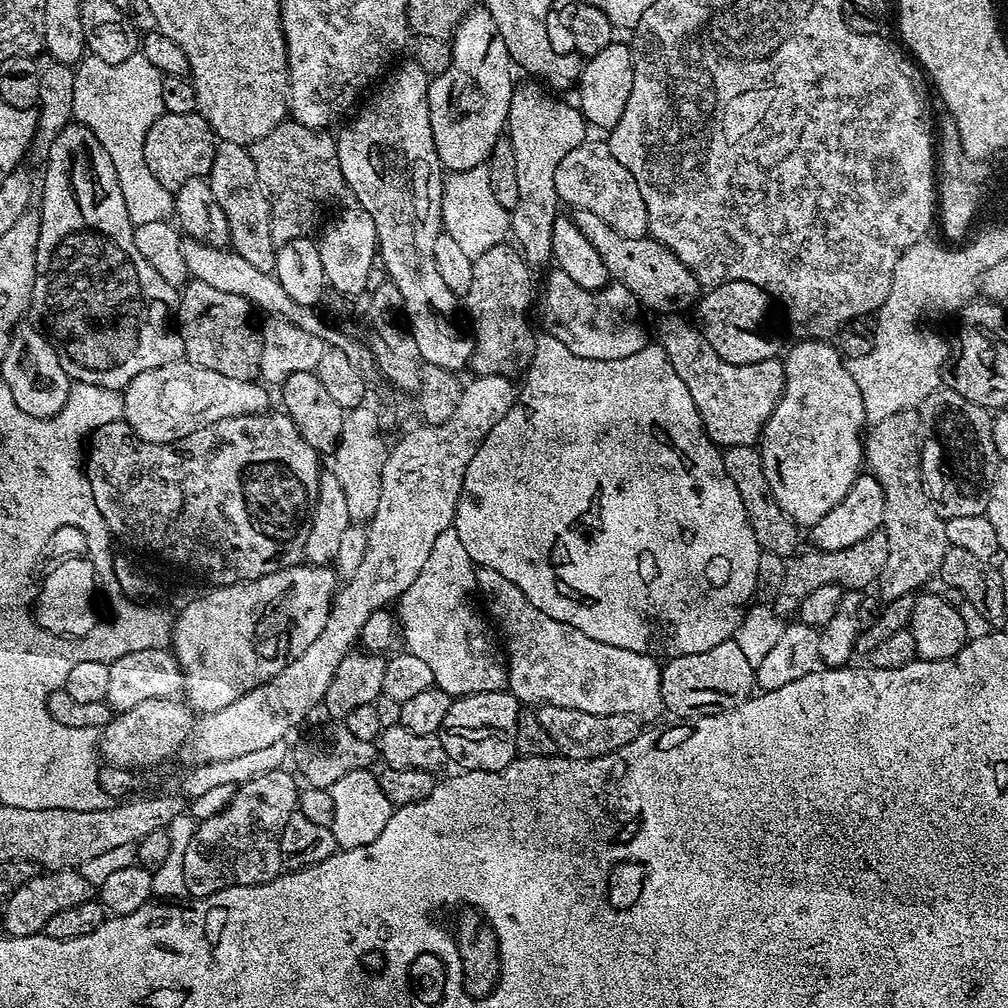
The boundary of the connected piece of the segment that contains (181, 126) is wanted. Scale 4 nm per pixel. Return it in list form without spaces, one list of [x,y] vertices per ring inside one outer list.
[[[195,111],[190,114],[165,112],[154,122],[154,126],[150,126],[150,130],[146,134],[146,150],[144,151],[146,166],[150,166],[150,174],[154,174],[154,178],[158,178],[158,182],[162,182],[162,186],[166,186],[166,190],[175,194],[179,188],[186,186],[186,182],[190,182],[190,178],[207,177],[209,170],[214,166],[217,143],[216,133],[212,131],[206,118],[202,118],[199,112]]]

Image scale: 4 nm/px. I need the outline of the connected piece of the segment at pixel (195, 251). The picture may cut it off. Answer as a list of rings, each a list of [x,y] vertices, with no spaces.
[[[185,238],[182,242],[182,255],[186,257],[186,270],[191,279],[206,282],[206,286],[214,286],[214,290],[226,290],[226,294],[238,294],[249,300],[253,309],[260,311],[261,308],[268,316],[286,318],[290,322],[294,322],[294,326],[302,326],[302,330],[310,330],[310,334],[322,338],[325,345],[341,348],[346,354],[346,358],[350,358],[350,362],[357,365],[361,363],[361,341],[359,344],[358,341],[351,340],[346,333],[339,332],[341,329],[329,323],[315,307],[307,308],[294,302],[294,298],[290,298],[290,294],[286,294],[286,290],[282,290],[282,286],[276,281],[273,273],[258,270],[258,266],[250,266],[250,262],[246,262],[246,258],[242,258],[235,250],[215,248],[209,244]]]

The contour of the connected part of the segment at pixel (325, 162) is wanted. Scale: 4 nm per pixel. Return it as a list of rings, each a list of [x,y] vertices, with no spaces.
[[[288,118],[274,126],[266,138],[252,143],[250,151],[272,206],[270,234],[276,245],[312,236],[325,219],[324,211],[346,192],[342,166],[338,166],[336,136],[331,131],[302,126],[297,120]]]

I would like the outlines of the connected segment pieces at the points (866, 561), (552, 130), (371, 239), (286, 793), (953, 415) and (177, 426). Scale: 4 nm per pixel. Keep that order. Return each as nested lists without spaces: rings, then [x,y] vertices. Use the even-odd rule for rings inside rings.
[[[884,531],[870,534],[870,538],[862,538],[862,542],[854,542],[854,546],[846,546],[846,550],[801,551],[786,563],[784,588],[778,594],[775,610],[782,618],[792,618],[799,613],[802,598],[810,594],[810,590],[818,590],[818,586],[836,584],[845,590],[868,590],[879,581],[882,566],[886,566],[886,558],[890,554],[890,542]]]
[[[517,83],[510,94],[506,135],[514,146],[518,162],[518,206],[510,210],[510,236],[524,261],[539,270],[552,260],[554,222],[561,207],[554,186],[558,162],[590,136],[590,125],[575,103],[559,100],[543,83]],[[557,208],[557,209],[556,209]],[[516,239],[516,240],[515,240]]]
[[[351,206],[325,223],[318,238],[319,254],[327,285],[353,298],[369,287],[372,266],[378,254],[377,227],[374,220],[359,206]]]
[[[281,767],[250,778],[235,789],[220,813],[197,823],[194,838],[190,838],[182,858],[182,878],[186,878],[189,897],[209,896],[230,886],[268,884],[281,875],[282,826],[290,822],[300,803],[297,777],[286,771]]]
[[[947,386],[936,388],[918,405],[918,443],[920,477],[932,509],[945,521],[985,515],[998,463],[989,409],[966,402]]]
[[[187,358],[175,360],[166,366],[146,370],[138,374],[123,389],[123,420],[142,438],[151,444],[169,444],[210,422],[222,422],[222,418],[245,416],[255,412],[269,411],[269,389],[256,380],[239,380],[194,366]]]

